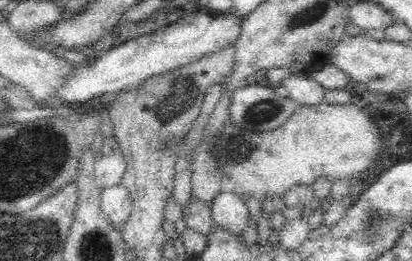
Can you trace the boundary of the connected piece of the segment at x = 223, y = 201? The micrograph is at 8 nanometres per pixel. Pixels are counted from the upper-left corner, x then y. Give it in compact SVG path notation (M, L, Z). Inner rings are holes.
M225 185L209 205L213 222L221 228L242 233L251 223L250 212L244 203L243 197Z

